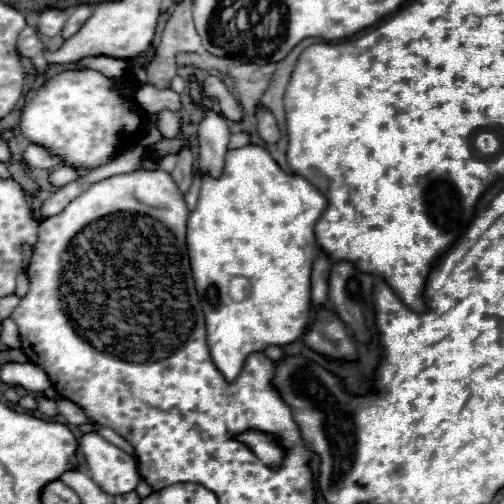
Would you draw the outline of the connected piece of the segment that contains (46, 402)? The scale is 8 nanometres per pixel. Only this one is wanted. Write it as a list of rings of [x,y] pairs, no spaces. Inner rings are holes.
[[[46,397],[37,398],[36,401],[37,401],[38,411],[41,412],[42,414],[50,416],[51,418],[58,414],[57,404],[55,401]]]

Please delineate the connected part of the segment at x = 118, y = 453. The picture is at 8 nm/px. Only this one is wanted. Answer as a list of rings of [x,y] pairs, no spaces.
[[[85,432],[79,440],[79,448],[89,466],[89,474],[107,494],[125,494],[135,490],[139,476],[135,460],[121,448],[109,444],[97,432]]]

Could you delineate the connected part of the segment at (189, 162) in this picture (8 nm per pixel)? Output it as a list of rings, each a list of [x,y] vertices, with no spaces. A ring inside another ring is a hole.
[[[181,148],[181,152],[177,154],[177,166],[171,176],[177,182],[181,194],[185,194],[193,182],[193,154],[189,148]]]

